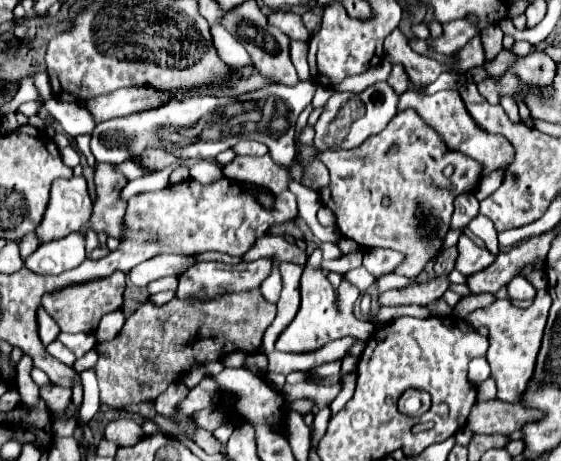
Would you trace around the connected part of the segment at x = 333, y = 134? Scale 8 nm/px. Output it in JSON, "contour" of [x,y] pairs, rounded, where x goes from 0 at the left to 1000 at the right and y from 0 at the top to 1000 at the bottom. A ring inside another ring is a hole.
{"contour":[[[672,178],[647,200],[597,200],[586,221],[579,226],[565,269],[561,269],[561,321],[569,330],[576,325],[622,325],[640,317],[647,304],[654,304],[665,291],[676,291],[690,265],[708,243],[708,217],[711,208],[701,200],[701,191],[690,178]]]}

